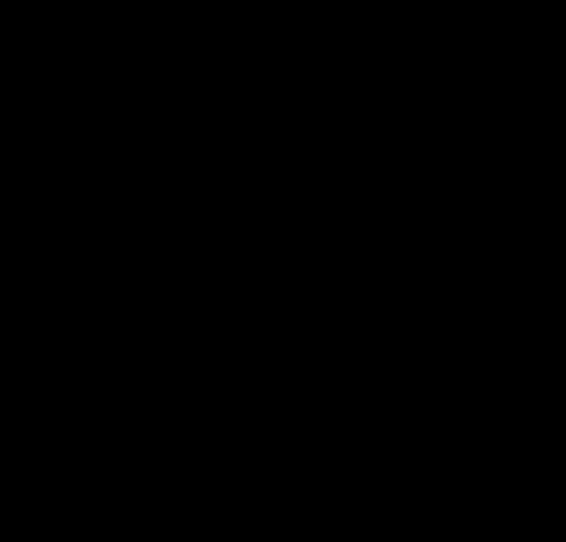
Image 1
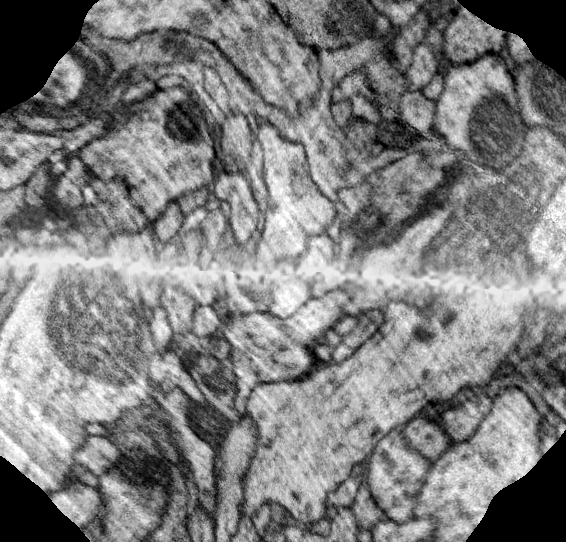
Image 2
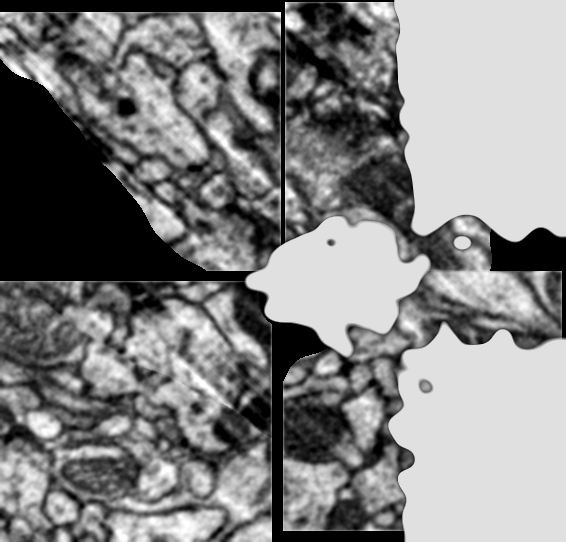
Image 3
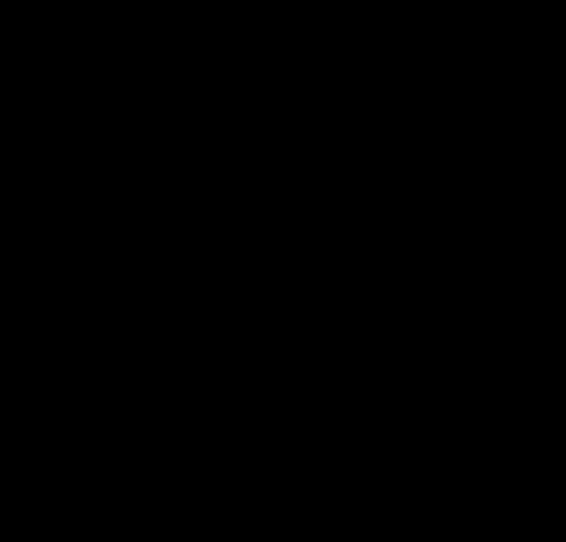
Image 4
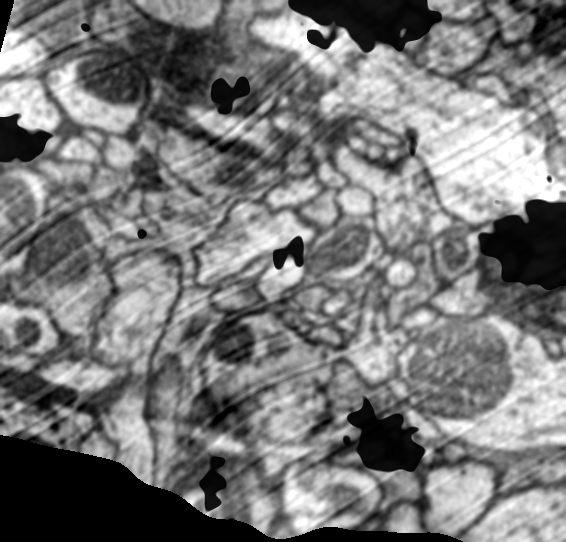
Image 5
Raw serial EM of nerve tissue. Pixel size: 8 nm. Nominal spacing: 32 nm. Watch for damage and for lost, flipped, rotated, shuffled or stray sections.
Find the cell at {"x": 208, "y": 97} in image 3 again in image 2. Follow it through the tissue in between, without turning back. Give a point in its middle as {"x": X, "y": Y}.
{"x": 423, "y": 436}

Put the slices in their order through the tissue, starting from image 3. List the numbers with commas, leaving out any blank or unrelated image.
3, 5, 2

